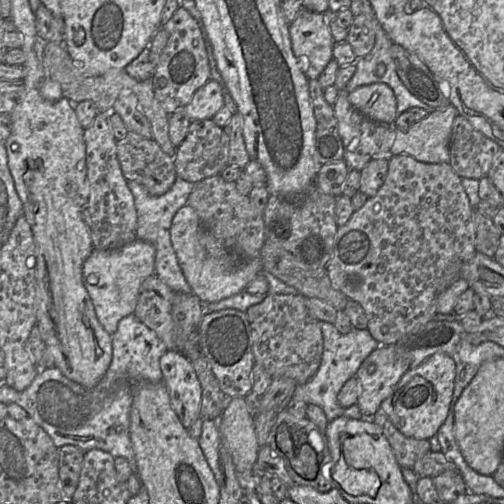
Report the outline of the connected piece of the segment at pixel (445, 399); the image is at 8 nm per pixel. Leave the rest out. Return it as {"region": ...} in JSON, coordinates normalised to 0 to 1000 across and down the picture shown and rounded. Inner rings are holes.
{"region":[[[863,700],[800,742],[778,780],[756,800],[754,812],[806,867],[851,873],[867,861],[889,823],[903,740],[899,710],[881,700]]]}

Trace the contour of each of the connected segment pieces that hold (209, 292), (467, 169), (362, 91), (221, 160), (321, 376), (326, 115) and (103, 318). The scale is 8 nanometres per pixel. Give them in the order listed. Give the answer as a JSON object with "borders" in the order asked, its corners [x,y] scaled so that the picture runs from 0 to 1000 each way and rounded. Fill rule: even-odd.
{"borders":[[[[373,405],[359,411],[345,427],[337,464],[365,550],[381,581],[403,601],[433,599],[486,577],[490,565],[522,536],[516,510],[470,516],[435,478],[403,454],[389,417]]],[[[903,232],[891,288],[891,325],[913,353],[952,357],[966,349],[992,296],[982,280],[942,256],[923,232]]],[[[740,165],[714,171],[690,187],[690,198],[730,234],[768,248],[782,248],[788,200],[774,171]]],[[[421,236],[379,240],[371,268],[349,292],[351,351],[391,363],[435,347],[450,323],[454,270]]],[[[635,637],[641,669],[641,700],[635,726],[627,742],[605,762],[589,764],[581,792],[603,796],[609,802],[631,804],[643,815],[649,835],[655,837],[671,827],[698,831],[732,831],[720,827],[708,802],[690,810],[677,808],[669,786],[681,764],[706,744],[718,718],[730,704],[748,692],[754,683],[736,667],[728,653],[698,649],[692,661],[677,663],[661,641]]],[[[629,157],[613,159],[613,183],[627,236],[625,286],[633,323],[675,319],[683,313],[683,290],[661,208],[647,200],[643,175]]],[[[268,474],[224,496],[187,494],[165,524],[165,556],[204,651],[224,665],[246,629],[266,621],[282,560],[308,544],[308,490]]]]}

